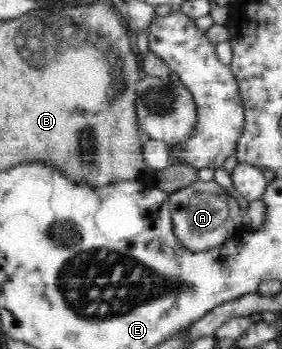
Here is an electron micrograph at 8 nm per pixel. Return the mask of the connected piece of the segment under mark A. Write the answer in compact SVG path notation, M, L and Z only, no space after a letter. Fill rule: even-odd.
M199 175L186 188L170 193L169 201L172 221L175 223L175 235L179 237L184 248L187 247L195 253L223 245L227 238L236 236L242 225L243 209L214 179L204 182Z

